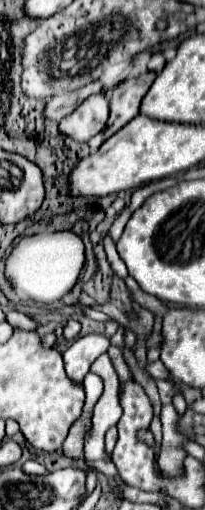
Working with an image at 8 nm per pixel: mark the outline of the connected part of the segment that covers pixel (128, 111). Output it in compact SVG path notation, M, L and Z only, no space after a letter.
M145 72L137 78L129 78L105 90L105 98L109 100L109 120L107 120L107 128L89 140L91 152L95 152L109 136L113 136L119 128L123 128L131 118L137 116L139 102L153 84L155 76L157 76L155 72Z

